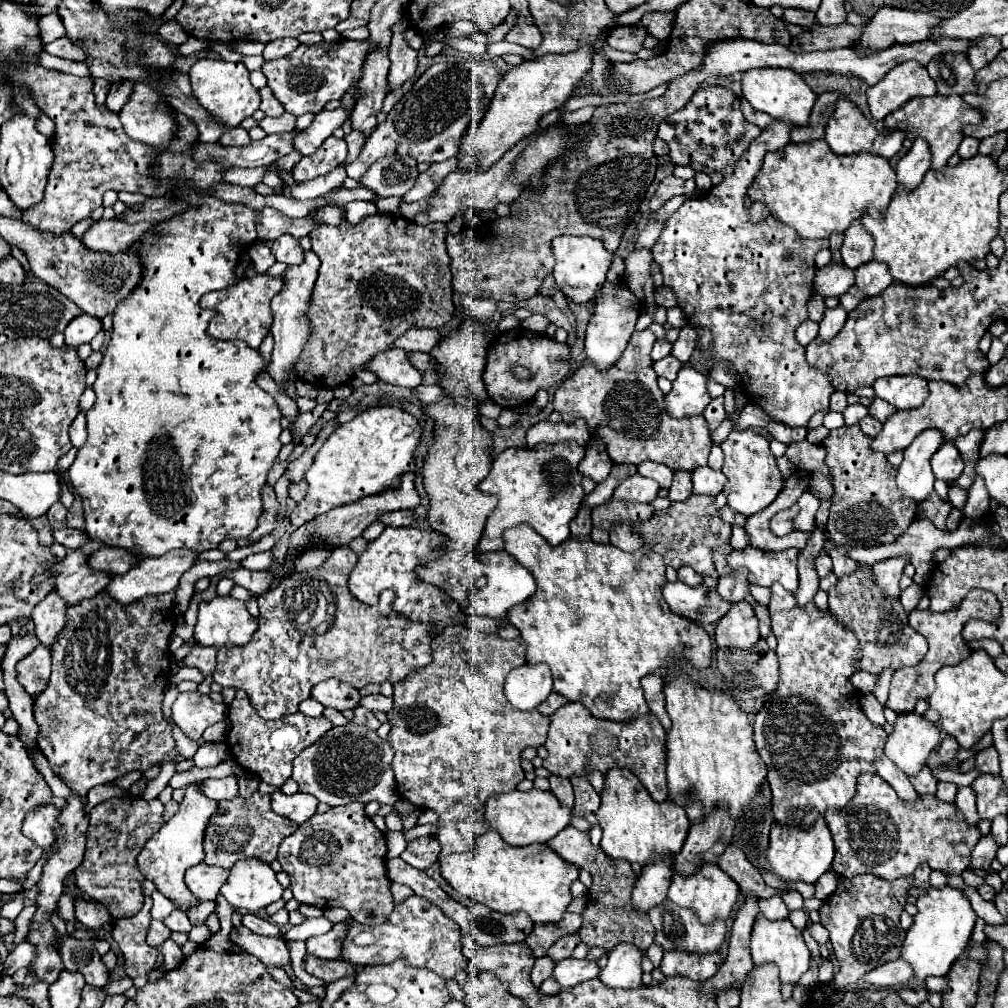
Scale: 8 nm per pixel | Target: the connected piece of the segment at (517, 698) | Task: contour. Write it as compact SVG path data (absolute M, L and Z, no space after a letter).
M544 663L522 665L512 669L504 683L504 695L512 707L520 711L532 711L552 693L550 667Z

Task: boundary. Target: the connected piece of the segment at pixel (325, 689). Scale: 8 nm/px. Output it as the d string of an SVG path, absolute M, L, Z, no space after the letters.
M328 679L328 681L318 683L312 689L312 697L316 701L320 701L324 707L332 707L338 711L354 709L360 701L358 689L354 689L352 685L348 685L344 681L338 681L338 679Z

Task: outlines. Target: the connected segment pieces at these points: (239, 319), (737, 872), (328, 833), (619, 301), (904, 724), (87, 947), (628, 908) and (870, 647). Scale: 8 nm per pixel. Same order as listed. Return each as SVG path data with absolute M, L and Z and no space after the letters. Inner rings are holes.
M256 275L252 279L242 279L232 287L210 291L202 295L200 305L204 309L216 311L208 325L208 335L216 339L240 339L246 341L250 347L260 347L262 339L270 331L272 323L272 311L270 301L272 297L282 289L282 277L270 277L270 275Z
M730 845L718 859L718 865L724 873L728 873L740 887L740 891L746 897L756 897L756 899L766 899L772 895L780 895L778 889L768 887L762 879L762 875L752 867L752 863L746 859L744 851L738 849L736 845Z
M348 803L332 807L326 813L312 815L312 819L302 823L294 835L284 839L278 851L278 859L282 869L290 875L290 891L298 903L314 905L320 909L344 907L350 911L352 919L364 925L384 923L394 909L390 879L386 875L386 837L364 813L364 803Z
M606 281L594 301L596 301L596 309L594 309L594 315L590 317L590 323L588 323L588 329L586 329L584 353L586 353L586 359L590 363L594 363L596 369L606 371L624 353L628 339L634 333L636 319L642 311L642 303L628 291L628 287L622 281L620 283L608 283Z
M914 711L898 715L894 731L888 735L884 755L906 775L918 775L926 767L928 755L938 747L940 731Z
M68 937L60 945L60 955L64 961L64 969L68 969L68 971L78 969L84 975L86 983L90 983L94 987L104 987L110 981L108 969L104 967L92 941Z
M572 825L564 827L564 831L558 833L554 839L550 839L546 845L552 851L556 851L562 859L566 859L568 863L572 863L580 869L586 869L593 877L592 887L588 889L586 911L582 913L584 921L578 931L580 941L584 945L602 947L606 951L612 951L618 943L632 943L640 951L646 951L654 943L652 923L648 921L646 915L636 913L632 907L632 901L630 901L634 883L636 883L636 875L628 861L624 861L624 859L612 861L608 855L604 855L604 851L598 845L590 843L588 833L582 833L582 831L574 829Z
M860 565L858 573L840 579L836 587L830 589L828 603L834 619L842 623L842 627L850 629L860 641L862 657L858 659L858 671L880 675L884 669L896 671L898 667L914 667L924 659L928 651L926 639L910 629L908 617L900 601L886 599L878 589L874 589L870 579L870 569L866 565ZM884 603L886 603L886 613L884 613Z

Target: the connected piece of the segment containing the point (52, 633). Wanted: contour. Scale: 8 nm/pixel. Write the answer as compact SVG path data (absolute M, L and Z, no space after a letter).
M50 591L46 595L46 599L42 599L34 611L32 611L32 619L36 623L36 635L42 641L42 645L50 647L56 639L56 635L62 631L64 623L66 623L66 603L62 603L62 599L58 599L58 595L54 595L54 591Z

